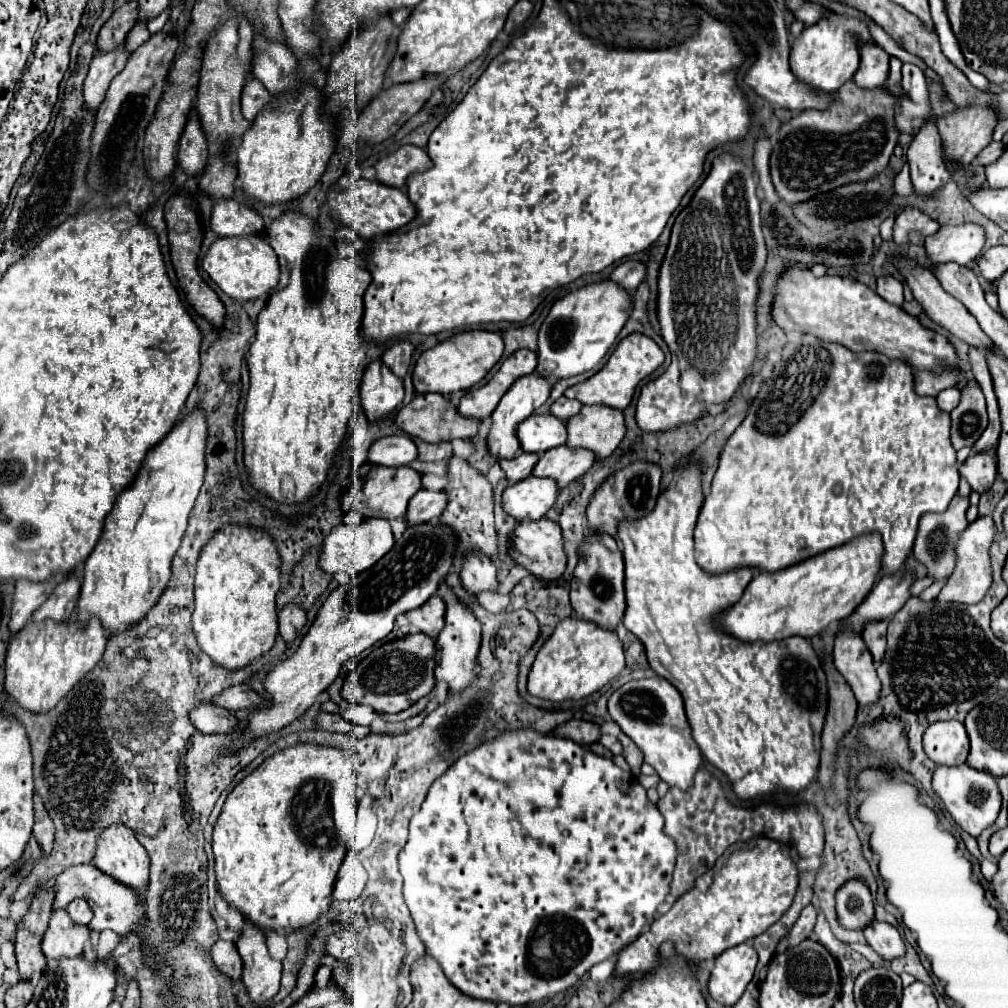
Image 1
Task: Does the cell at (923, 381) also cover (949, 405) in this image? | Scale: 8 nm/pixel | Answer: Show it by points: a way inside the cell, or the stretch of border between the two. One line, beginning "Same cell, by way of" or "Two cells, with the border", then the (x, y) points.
Two cells, with the border (936, 399), (938, 397), (938, 394), (942, 393), (942, 390), (947, 390), (955, 387)

